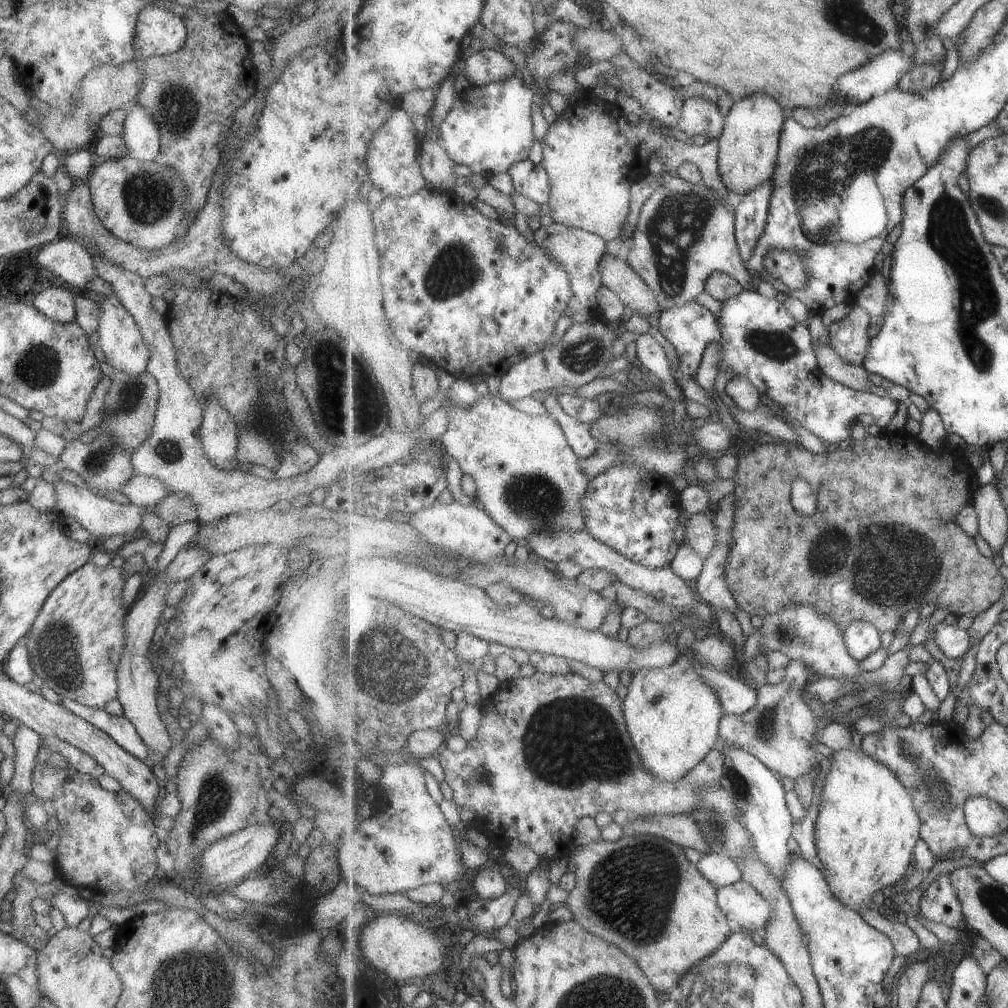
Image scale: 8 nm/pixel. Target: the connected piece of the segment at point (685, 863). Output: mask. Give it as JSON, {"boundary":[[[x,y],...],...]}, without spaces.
{"boundary":[[[656,835],[624,836],[618,842],[590,842],[580,845],[568,858],[577,866],[578,886],[566,902],[574,920],[588,932],[620,946],[651,978],[663,997],[676,996],[682,978],[708,956],[720,951],[733,934],[729,916],[719,900],[719,887],[702,874],[699,864],[690,862],[684,848]]]}

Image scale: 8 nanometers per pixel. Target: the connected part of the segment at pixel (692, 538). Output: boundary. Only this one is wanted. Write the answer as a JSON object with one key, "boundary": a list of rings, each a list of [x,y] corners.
{"boundary":[[[714,501],[708,514],[693,515],[687,522],[687,542],[703,559],[709,557],[718,544],[718,528],[714,524],[714,514],[716,514],[717,509],[717,503]]]}

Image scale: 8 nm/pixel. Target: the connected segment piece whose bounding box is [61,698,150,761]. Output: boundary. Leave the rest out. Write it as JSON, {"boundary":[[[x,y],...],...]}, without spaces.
{"boundary":[[[67,698],[62,699],[61,705],[102,732],[106,732],[113,741],[122,746],[126,752],[130,752],[132,756],[141,761],[145,761],[150,756],[148,746],[142,742],[136,727],[125,716],[114,716],[104,709],[92,708]]]}

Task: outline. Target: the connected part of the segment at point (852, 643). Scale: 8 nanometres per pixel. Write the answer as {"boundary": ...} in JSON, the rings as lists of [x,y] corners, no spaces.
{"boundary":[[[856,620],[845,632],[845,639],[852,656],[863,661],[878,652],[878,649],[882,648],[882,633],[874,624],[865,620]]]}

